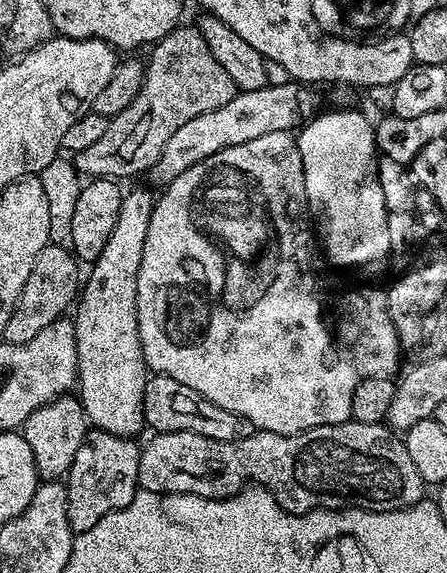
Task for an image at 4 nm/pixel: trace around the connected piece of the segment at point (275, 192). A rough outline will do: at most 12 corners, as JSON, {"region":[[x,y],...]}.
{"region":[[292,132],[154,200],[139,339],[254,430],[402,368],[311,224]]}

